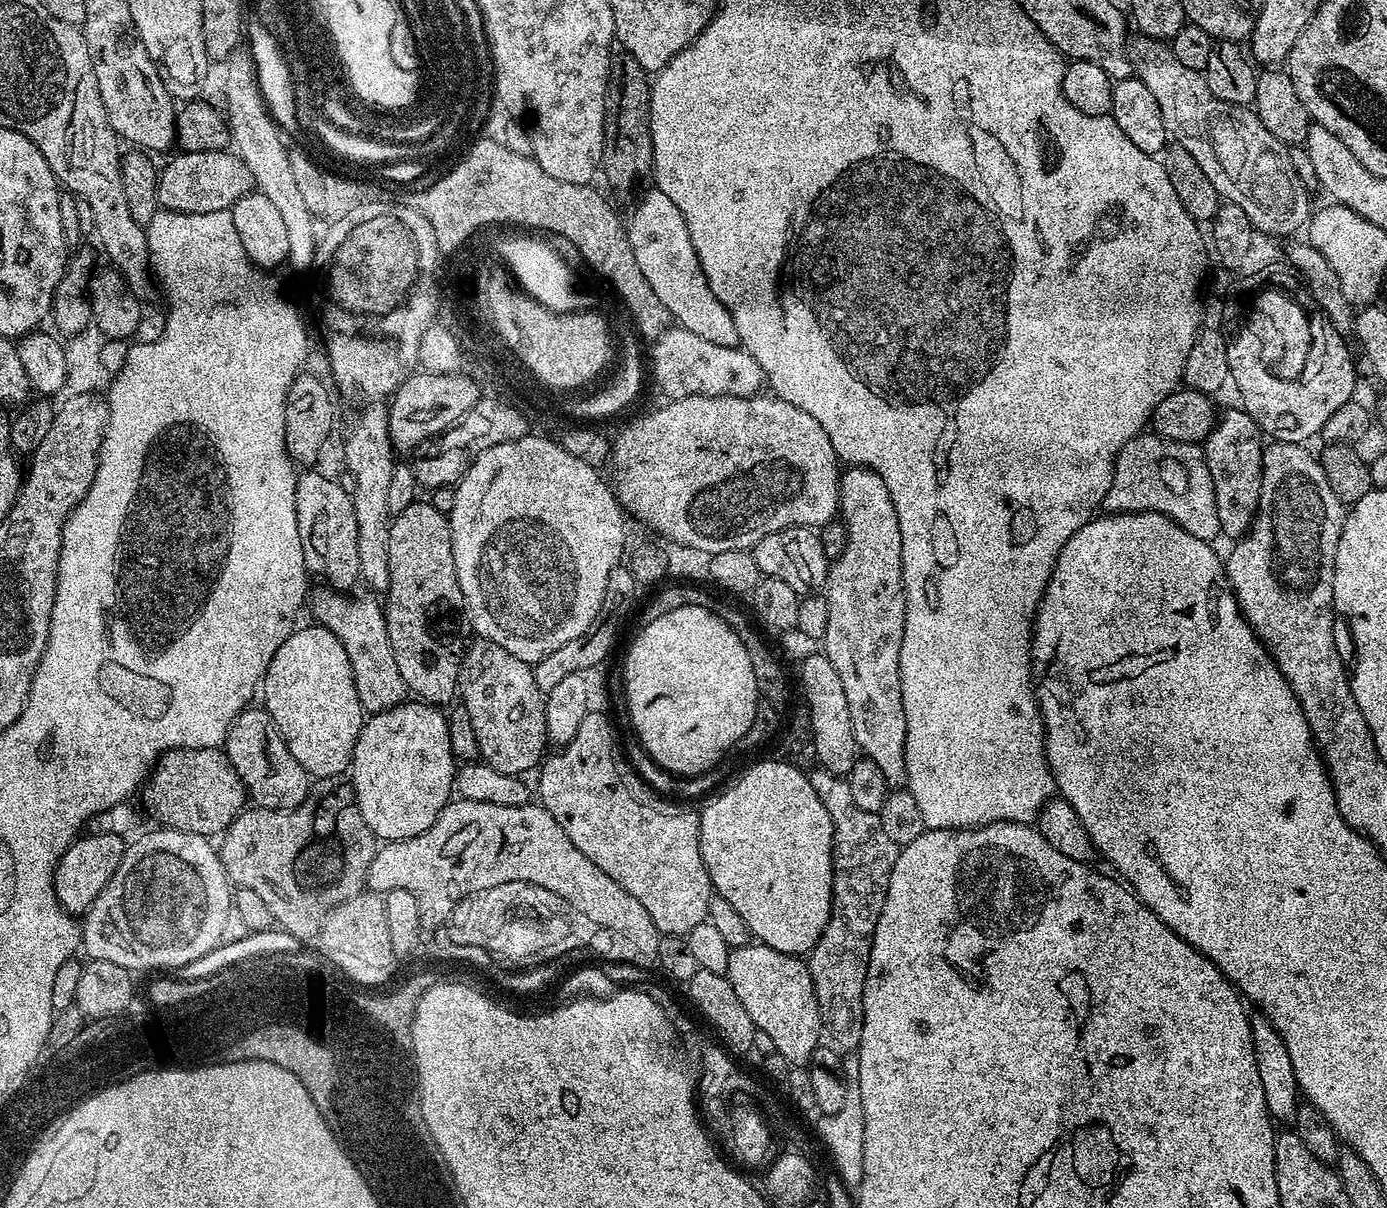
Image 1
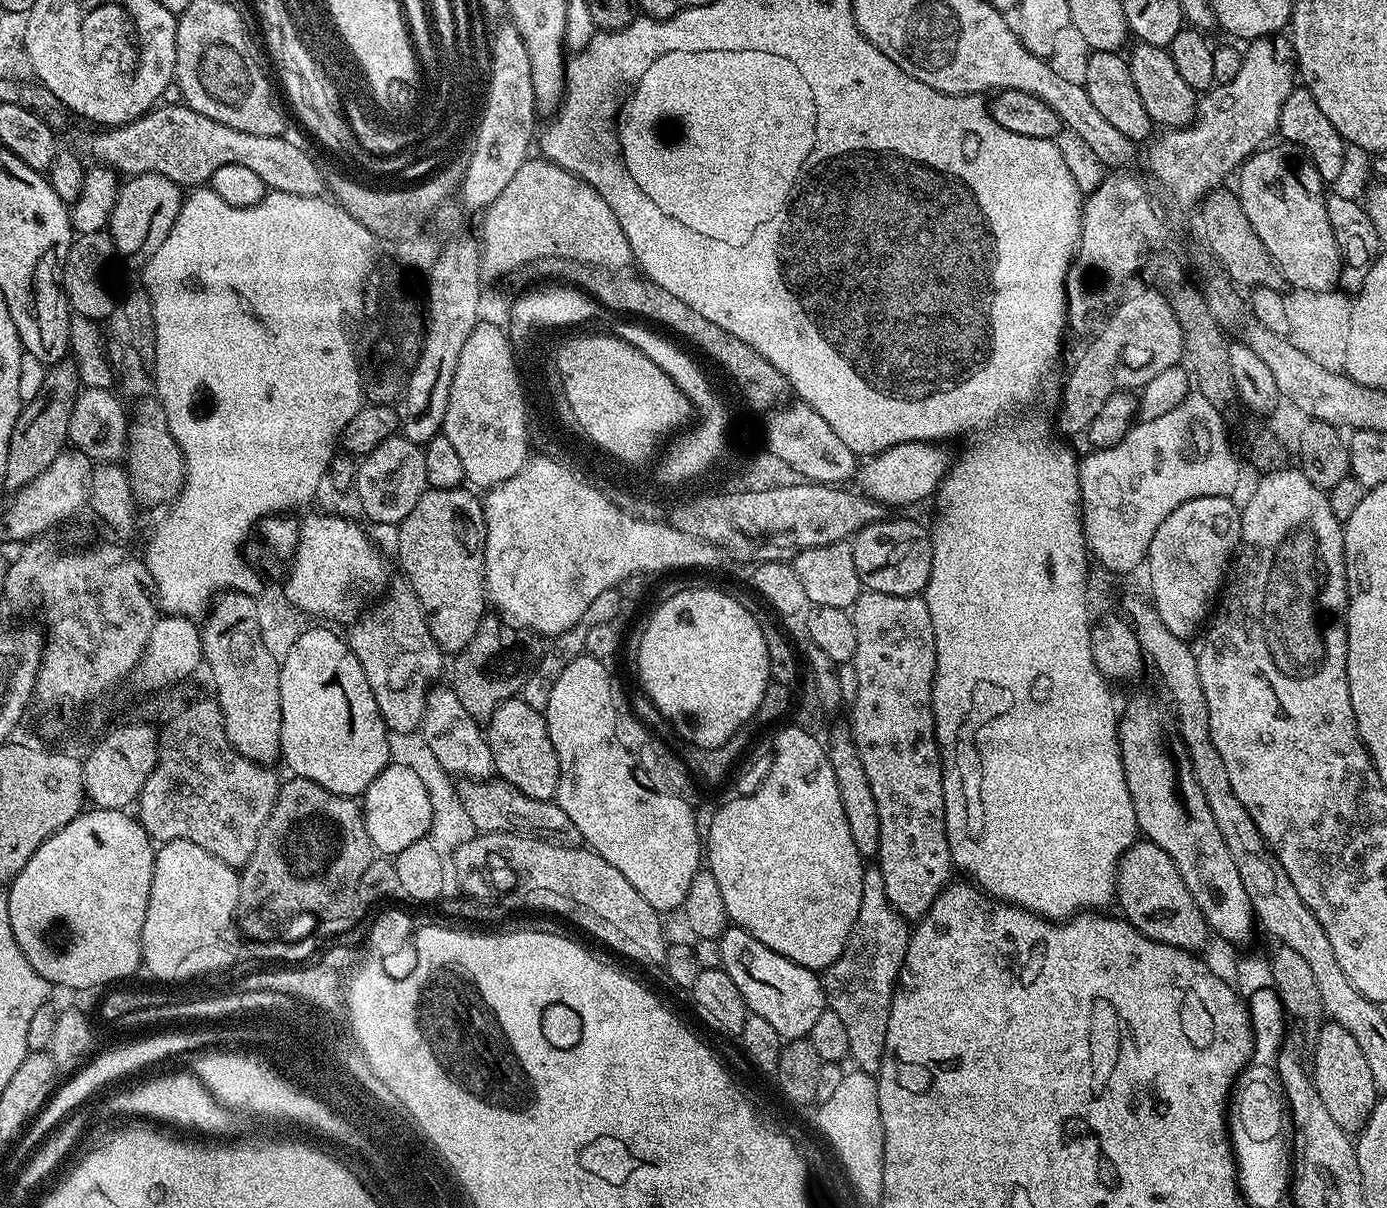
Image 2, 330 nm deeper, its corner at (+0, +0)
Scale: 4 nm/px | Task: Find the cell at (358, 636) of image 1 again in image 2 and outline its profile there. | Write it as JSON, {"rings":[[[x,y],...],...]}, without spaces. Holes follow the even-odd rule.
{"rings":[[[499,778],[491,782],[461,783],[458,793],[466,814],[470,814],[470,822],[474,822],[477,833],[480,834],[490,832],[552,834],[548,832],[564,832],[570,828],[566,810],[562,810],[562,806],[558,806],[555,799],[535,800],[522,794],[517,788],[511,788]]]}

